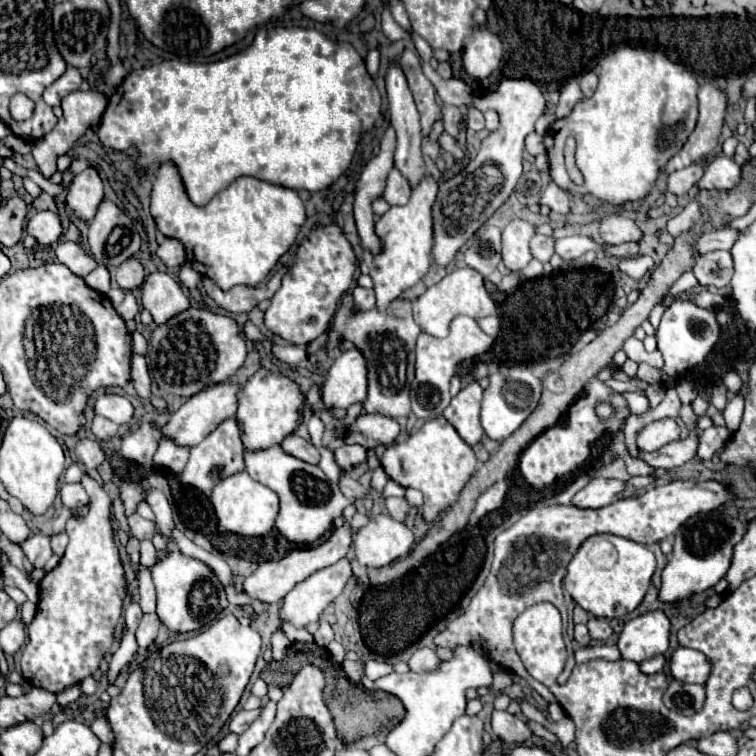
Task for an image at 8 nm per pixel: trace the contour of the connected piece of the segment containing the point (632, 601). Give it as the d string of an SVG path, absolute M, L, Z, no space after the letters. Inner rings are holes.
M595 534L587 538L571 558L563 584L571 598L593 616L621 618L641 604L653 572L655 556L643 544L613 534Z

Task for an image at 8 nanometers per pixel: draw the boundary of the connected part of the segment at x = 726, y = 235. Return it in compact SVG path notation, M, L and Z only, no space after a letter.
M729 228L699 234L693 244L693 250L695 254L705 254L711 250L731 250L731 246L737 240L737 234L739 234L737 230L729 230Z

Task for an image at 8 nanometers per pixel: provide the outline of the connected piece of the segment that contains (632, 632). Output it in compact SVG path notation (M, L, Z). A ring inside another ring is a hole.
M653 610L629 620L619 636L619 650L625 660L643 662L665 654L669 648L671 620L663 610Z

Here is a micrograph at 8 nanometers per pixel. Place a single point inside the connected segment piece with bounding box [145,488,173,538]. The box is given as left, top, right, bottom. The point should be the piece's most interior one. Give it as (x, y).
(156, 498)

